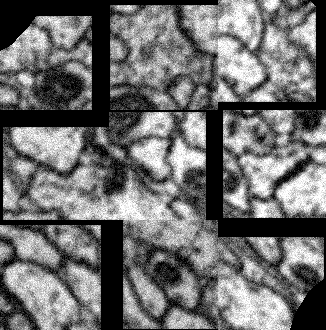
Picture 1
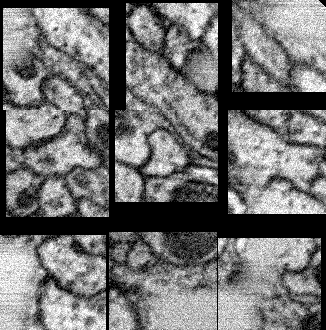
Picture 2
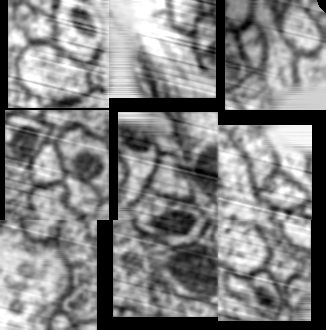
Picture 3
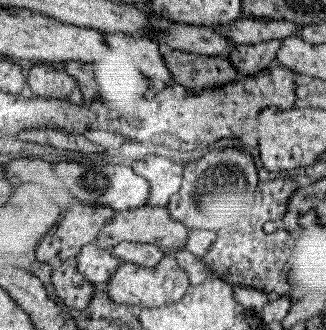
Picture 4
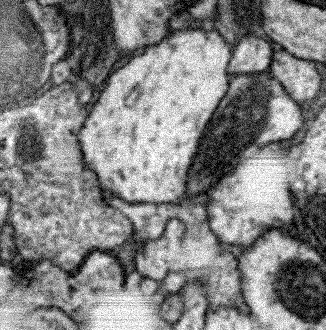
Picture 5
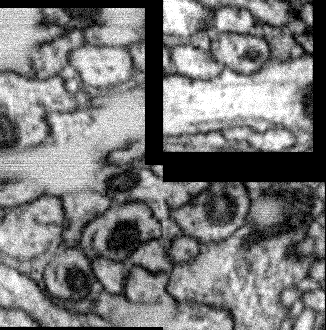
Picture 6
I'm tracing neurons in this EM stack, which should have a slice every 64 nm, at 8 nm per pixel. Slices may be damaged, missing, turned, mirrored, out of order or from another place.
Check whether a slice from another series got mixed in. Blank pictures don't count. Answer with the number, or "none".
5

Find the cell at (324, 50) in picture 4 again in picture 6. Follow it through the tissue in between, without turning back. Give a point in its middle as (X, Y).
(101, 67)

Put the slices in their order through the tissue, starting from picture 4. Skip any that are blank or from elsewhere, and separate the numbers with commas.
4, 2, 1, 3, 6

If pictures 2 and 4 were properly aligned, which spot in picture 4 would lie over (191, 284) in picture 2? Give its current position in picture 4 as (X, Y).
(254, 228)

